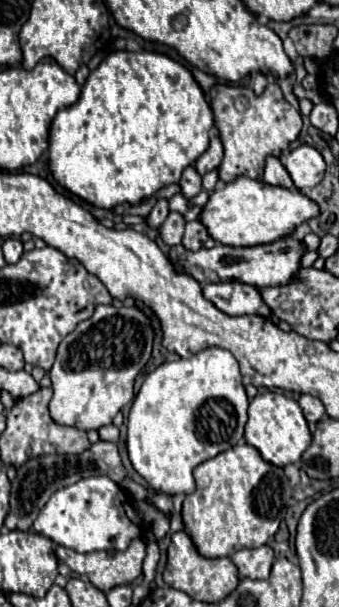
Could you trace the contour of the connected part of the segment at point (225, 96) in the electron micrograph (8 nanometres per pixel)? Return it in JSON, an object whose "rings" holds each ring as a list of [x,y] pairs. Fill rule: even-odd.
{"rings":[[[269,82],[267,88],[257,96],[249,86],[241,84],[215,84],[209,90],[211,108],[215,114],[215,126],[223,142],[225,156],[217,168],[219,180],[233,182],[239,176],[261,178],[265,158],[279,156],[301,132],[301,114],[285,98],[277,82]]]}

